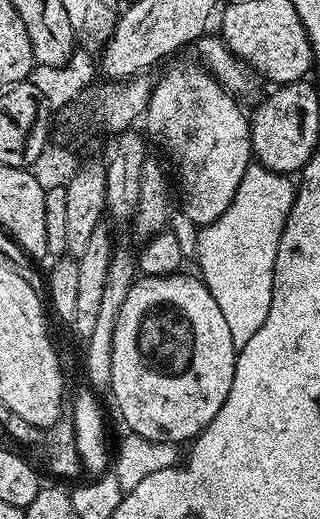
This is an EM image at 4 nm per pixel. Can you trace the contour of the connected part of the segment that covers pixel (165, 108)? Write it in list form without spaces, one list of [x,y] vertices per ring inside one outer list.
[[[206,74],[158,83],[147,104],[145,121],[163,139],[179,171],[185,214],[197,226],[212,224],[229,210],[247,165],[252,163],[251,125],[248,113],[242,110],[240,101]]]

